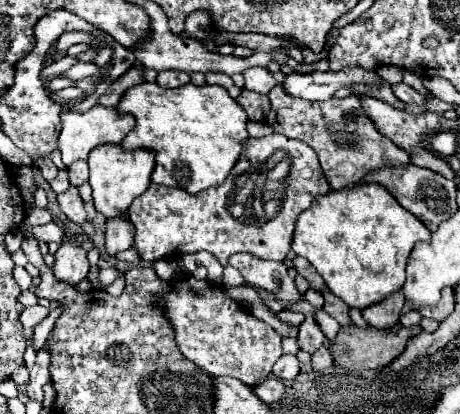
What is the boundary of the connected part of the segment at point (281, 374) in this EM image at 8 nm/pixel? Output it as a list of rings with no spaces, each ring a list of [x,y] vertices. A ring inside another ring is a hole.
[[[283,354],[273,366],[273,374],[281,380],[293,380],[299,374],[299,360],[295,356]]]

